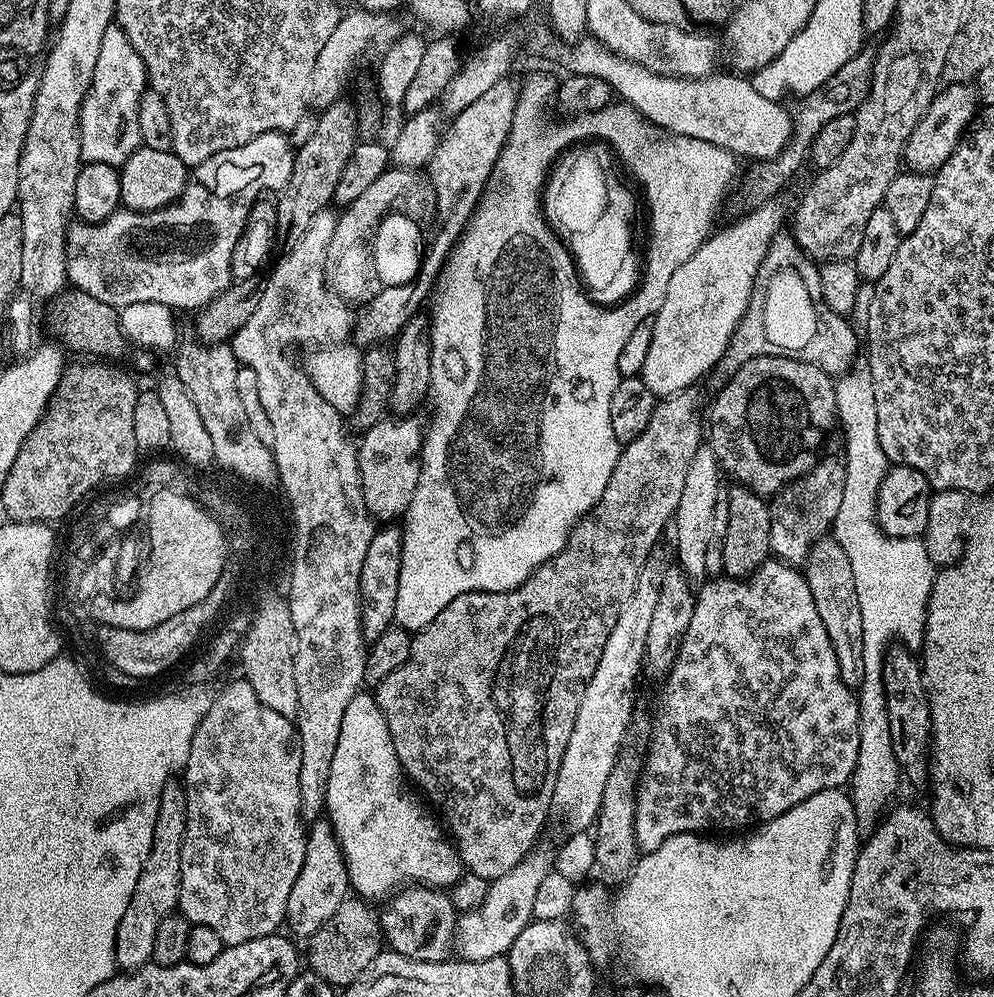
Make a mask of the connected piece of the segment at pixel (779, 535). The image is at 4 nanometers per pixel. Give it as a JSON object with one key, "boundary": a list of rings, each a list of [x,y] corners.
{"boundary":[[[843,459],[838,464],[828,464],[822,468],[816,464],[803,484],[802,501],[790,507],[784,514],[775,513],[770,526],[771,553],[781,563],[793,566],[803,565],[814,545],[831,531],[832,524],[838,516],[838,509],[842,506],[845,489]]]}

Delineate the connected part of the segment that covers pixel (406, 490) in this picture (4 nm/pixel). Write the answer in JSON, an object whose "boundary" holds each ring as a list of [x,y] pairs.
{"boundary":[[[415,415],[403,418],[385,418],[370,426],[359,437],[356,453],[358,454],[358,470],[360,471],[360,487],[364,490],[364,501],[368,513],[377,522],[396,522],[403,517],[410,506],[410,498],[414,498],[414,490],[418,487],[420,473],[420,447],[424,444],[425,429],[416,421]]]}

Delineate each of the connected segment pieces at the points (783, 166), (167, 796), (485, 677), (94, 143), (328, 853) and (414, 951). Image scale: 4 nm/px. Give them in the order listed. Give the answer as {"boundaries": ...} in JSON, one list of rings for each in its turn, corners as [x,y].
{"boundaries":[[[[870,46],[861,47],[856,55],[842,66],[822,86],[818,86],[814,91],[799,97],[800,105],[796,112],[791,113],[792,136],[788,139],[788,145],[783,152],[779,152],[773,160],[756,162],[748,172],[748,185],[744,188],[744,193],[740,196],[740,204],[744,210],[751,210],[760,207],[761,204],[769,203],[784,188],[784,183],[803,166],[804,160],[809,159],[812,150],[812,139],[826,126],[826,122],[831,122],[839,116],[851,116],[856,111],[863,100],[868,99],[868,87],[872,81],[872,67],[876,61],[876,48]]],[[[170,782],[162,790],[158,818],[152,831],[150,854],[146,854],[146,862],[142,866],[142,874],[138,874],[138,886],[134,886],[134,894],[130,898],[130,906],[126,906],[126,914],[122,914],[122,922],[118,922],[118,934],[114,955],[117,969],[125,973],[134,972],[143,964],[149,963],[154,950],[154,937],[162,918],[173,915],[180,902],[180,875],[182,874],[182,842],[186,834],[186,794],[180,782]]],[[[695,387],[687,388],[673,396],[663,397],[657,403],[654,414],[650,414],[650,422],[646,422],[646,430],[621,447],[620,457],[602,498],[598,498],[596,507],[591,508],[574,525],[572,533],[568,535],[568,544],[559,554],[545,564],[539,564],[530,579],[509,592],[458,594],[458,598],[454,598],[454,602],[450,602],[450,606],[446,606],[446,610],[442,610],[434,622],[413,635],[410,658],[406,658],[406,662],[402,662],[394,674],[375,685],[374,695],[386,718],[386,726],[390,730],[390,738],[405,777],[421,793],[428,792],[427,799],[432,799],[440,807],[439,815],[446,821],[447,831],[460,854],[461,865],[467,871],[478,874],[478,878],[491,882],[502,878],[502,874],[510,874],[510,870],[514,870],[514,866],[521,864],[535,849],[532,847],[536,844],[536,835],[543,830],[548,812],[553,811],[554,782],[558,778],[562,754],[566,754],[566,746],[570,742],[570,732],[574,730],[574,720],[578,718],[582,694],[590,678],[594,678],[594,670],[598,670],[598,658],[602,658],[602,650],[606,650],[606,638],[610,638],[610,630],[614,630],[614,622],[618,622],[622,606],[630,602],[630,594],[634,594],[640,572],[649,563],[648,555],[652,547],[659,542],[664,527],[667,524],[669,527],[675,517],[678,498],[682,498],[682,486],[686,486],[686,470],[690,470],[694,454],[702,447],[702,408],[700,412],[700,396],[696,391]]],[[[113,22],[102,37],[102,47],[98,49],[98,66],[94,70],[92,84],[80,108],[80,159],[85,164],[106,162],[117,166],[124,164],[134,150],[141,147],[140,131],[138,130],[138,108],[140,99],[149,87],[148,71],[134,46],[130,46],[130,38]]],[[[320,818],[311,825],[307,833],[308,845],[302,862],[302,870],[298,874],[298,882],[294,882],[294,890],[290,890],[290,898],[286,902],[286,928],[293,937],[309,938],[338,910],[342,902],[350,896],[348,867],[344,861],[344,852],[336,839],[331,824]]],[[[412,886],[397,892],[387,901],[386,907],[388,909],[384,913],[380,912],[378,917],[383,939],[391,951],[418,962],[439,964],[453,955],[458,913],[447,891]]]]}

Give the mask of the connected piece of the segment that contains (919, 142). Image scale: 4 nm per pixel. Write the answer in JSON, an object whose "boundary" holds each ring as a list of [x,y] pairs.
{"boundary":[[[949,83],[941,87],[930,102],[926,114],[914,126],[904,144],[903,163],[913,172],[935,173],[954,154],[956,147],[964,139],[978,112],[978,96],[967,84]]]}

